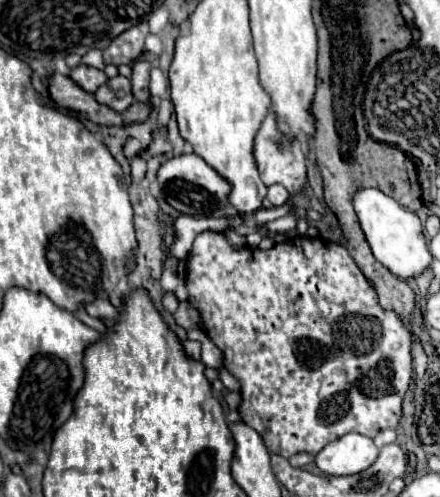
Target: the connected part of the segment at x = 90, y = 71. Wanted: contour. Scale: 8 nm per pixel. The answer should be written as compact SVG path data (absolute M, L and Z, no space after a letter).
M79 65L71 71L71 79L81 85L85 91L89 93L95 93L101 85L105 85L109 79L103 71L95 69L95 67L87 67L87 65Z

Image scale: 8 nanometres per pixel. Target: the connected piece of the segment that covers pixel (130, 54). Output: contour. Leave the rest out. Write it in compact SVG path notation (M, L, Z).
M139 23L133 29L127 29L125 33L121 33L119 37L115 37L111 41L111 45L103 51L105 55L105 63L115 63L115 65L123 65L123 63L133 63L135 59L139 59L145 53L145 39L149 37L149 27L147 23Z

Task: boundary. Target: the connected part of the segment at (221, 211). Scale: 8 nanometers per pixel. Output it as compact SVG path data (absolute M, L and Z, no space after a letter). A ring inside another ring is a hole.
M181 155L173 157L161 165L157 179L161 183L161 191L165 201L177 209L179 213L193 217L223 217L227 215L227 197L231 191L231 183L223 179L213 167L209 167L199 155Z

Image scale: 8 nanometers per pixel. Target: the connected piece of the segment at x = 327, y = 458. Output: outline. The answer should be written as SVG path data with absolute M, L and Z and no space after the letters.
M347 433L345 437L325 445L317 453L315 463L325 475L353 475L373 465L377 455L379 449L373 439L359 433Z

